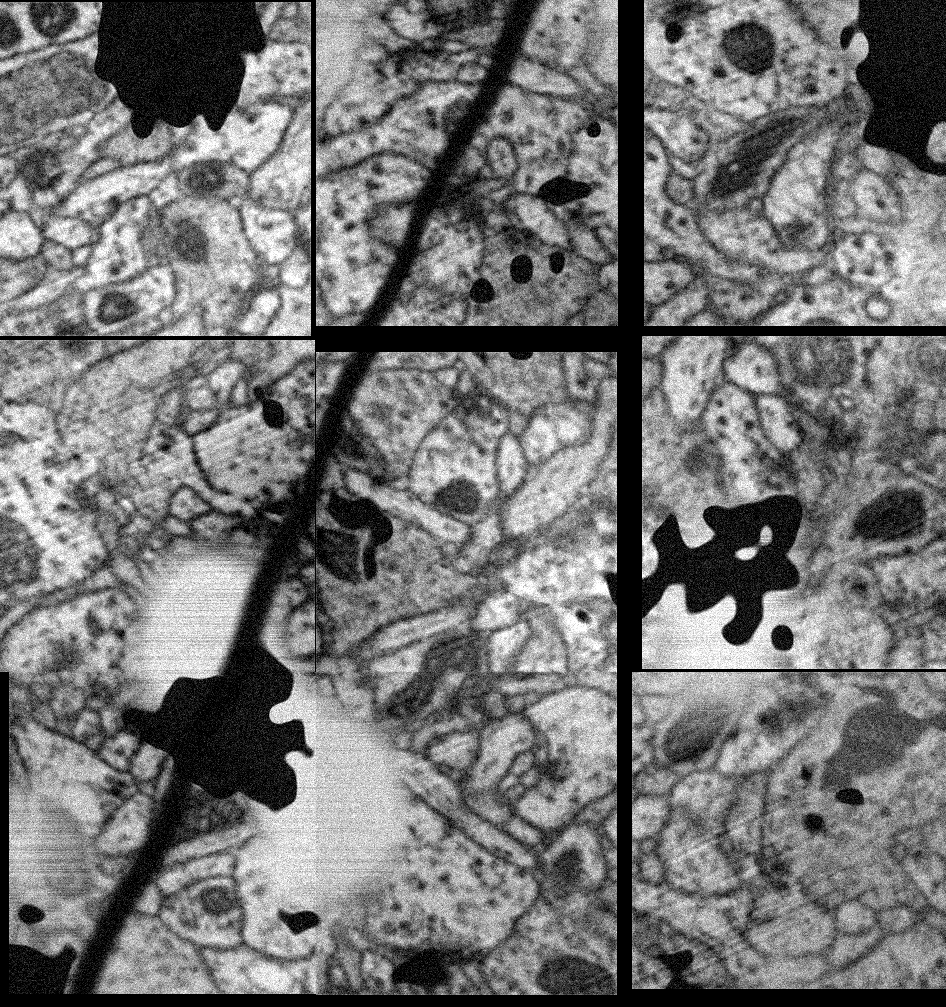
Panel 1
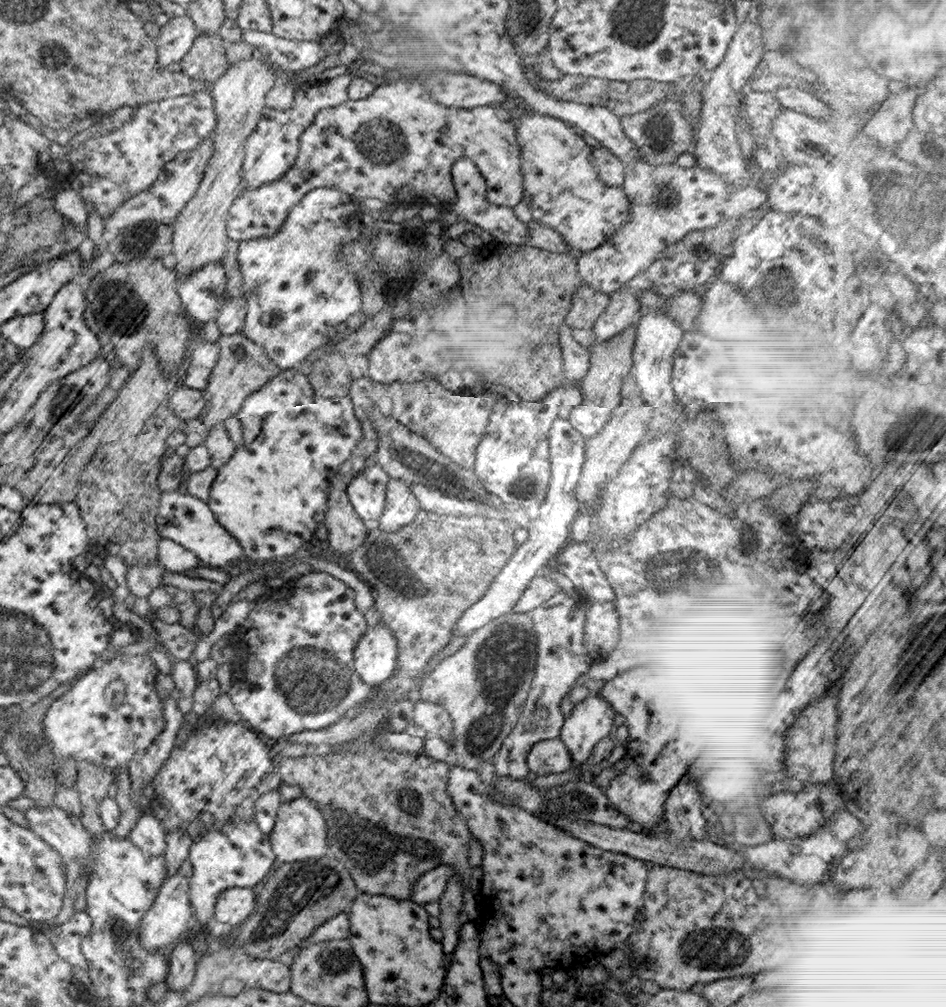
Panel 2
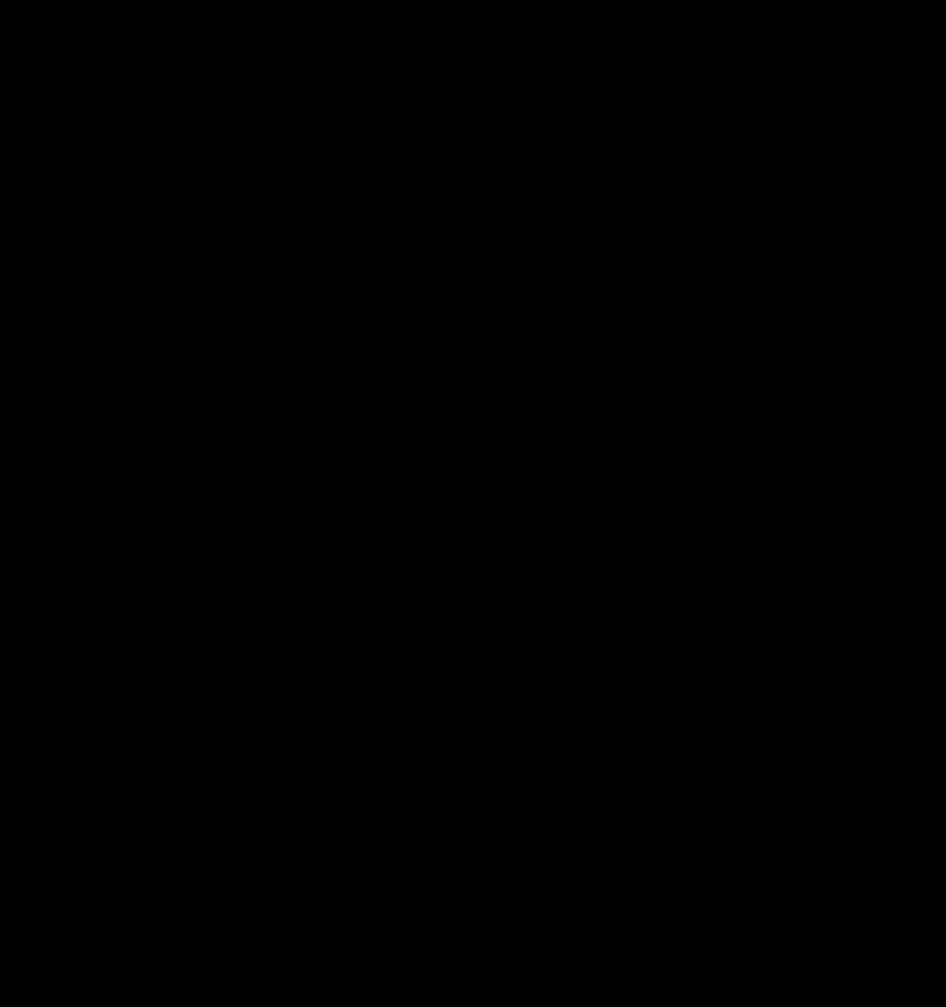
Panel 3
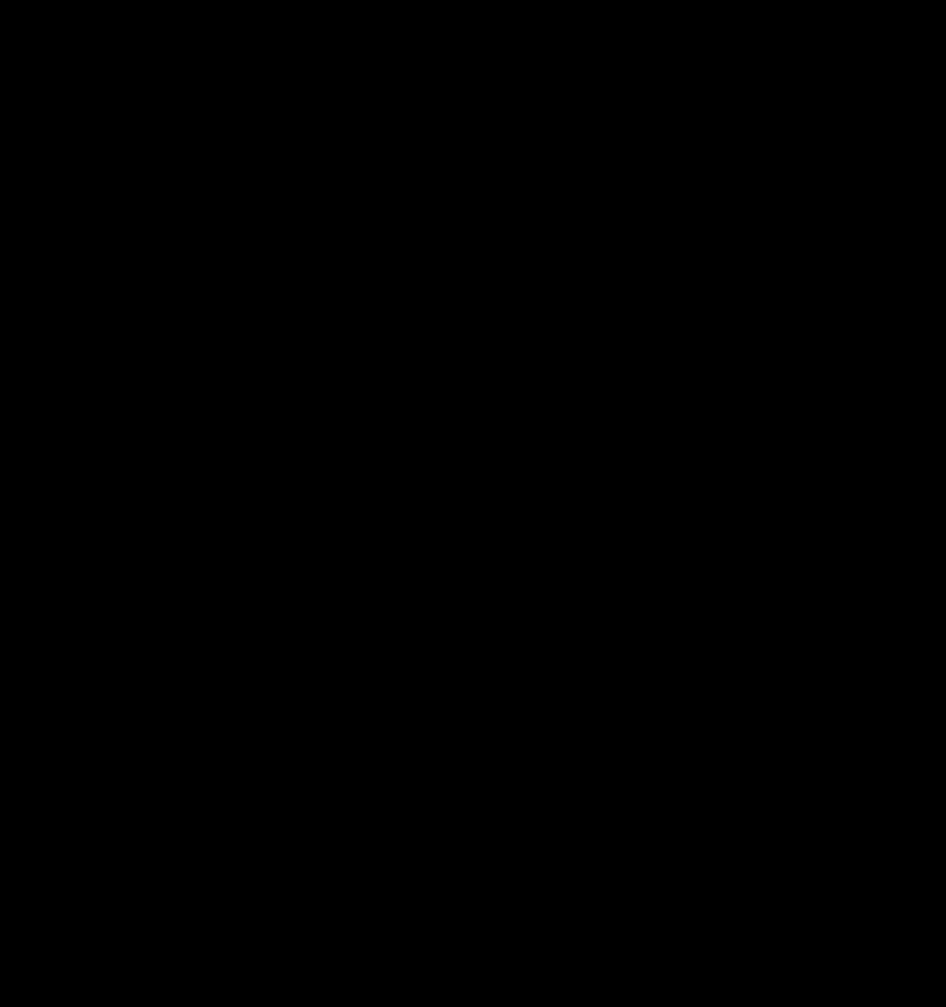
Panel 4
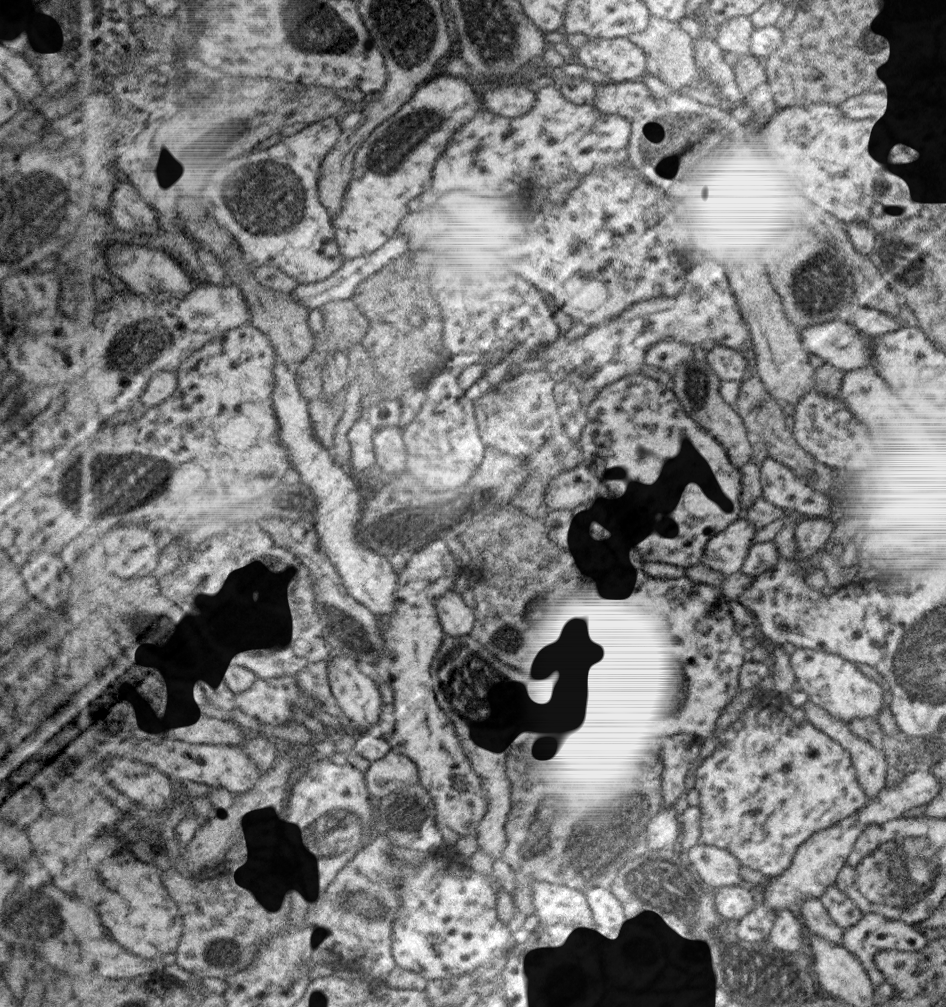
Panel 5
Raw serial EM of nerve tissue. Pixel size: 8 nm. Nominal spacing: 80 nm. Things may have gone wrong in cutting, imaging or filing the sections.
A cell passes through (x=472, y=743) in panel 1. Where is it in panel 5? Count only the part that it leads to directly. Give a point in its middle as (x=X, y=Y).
(x=389, y=775)

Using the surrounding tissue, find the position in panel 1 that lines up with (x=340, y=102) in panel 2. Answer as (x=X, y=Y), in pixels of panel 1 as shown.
(x=443, y=77)

